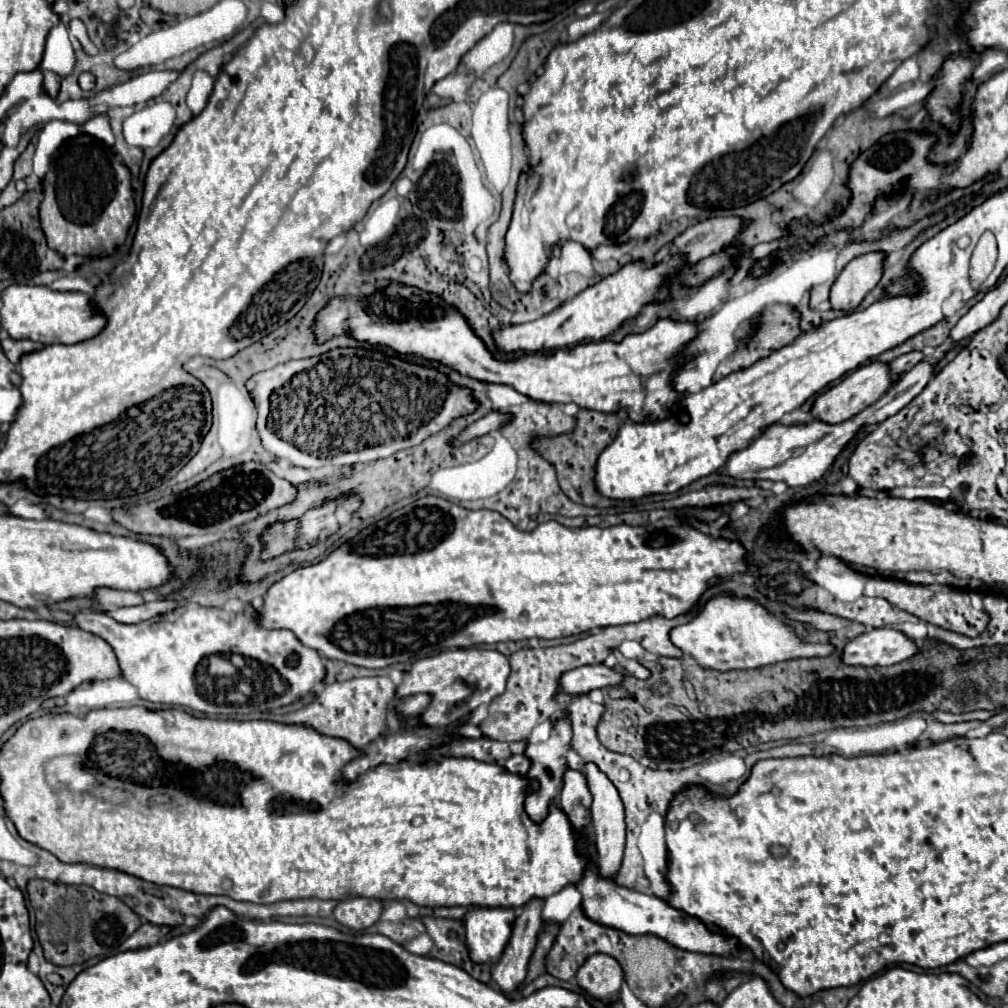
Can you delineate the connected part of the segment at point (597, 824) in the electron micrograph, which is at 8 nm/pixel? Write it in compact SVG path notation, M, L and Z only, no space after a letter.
M587 763L585 765L585 777L593 795L593 805L591 805L591 817L593 817L593 839L595 839L595 851L597 851L597 869L603 877L613 879L613 875L621 867L623 859L623 847L625 847L625 821L623 821L623 803L619 799L617 789L613 783L607 779L605 773L597 769L597 765Z

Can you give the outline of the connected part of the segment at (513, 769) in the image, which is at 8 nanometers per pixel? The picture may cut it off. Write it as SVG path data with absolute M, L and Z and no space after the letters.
M513 755L507 761L503 761L503 767L513 775L525 775L529 769L529 759L525 755Z

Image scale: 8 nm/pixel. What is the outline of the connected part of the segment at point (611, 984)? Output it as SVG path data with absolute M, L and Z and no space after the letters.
M603 953L591 955L577 971L579 987L603 1005L611 1005L617 1001L623 977L625 975L621 965L613 957Z

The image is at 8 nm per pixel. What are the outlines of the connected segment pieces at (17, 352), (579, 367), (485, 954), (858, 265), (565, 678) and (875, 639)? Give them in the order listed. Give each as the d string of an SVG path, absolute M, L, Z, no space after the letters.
M3 339L1 345L3 345L3 351L9 357L9 361L15 363L15 365L19 365L19 361L21 361L21 357L25 353L41 351L45 347L45 345L35 343L35 341L29 341L29 339Z
M375 281L367 291L349 293L345 297L331 297L325 307L317 313L313 335L317 343L325 343L333 337L347 335L361 343L369 345L385 345L393 349L399 355L415 355L427 361L437 361L449 369L455 369L461 375L473 377L477 381L487 383L503 383L519 393L531 397L533 401L541 403L577 403L583 409L593 411L605 411L605 413L617 413L621 409L627 409L629 417L633 421L645 421L645 419L661 419L667 415L667 407L679 399L679 395L671 387L671 379L675 373L675 363L679 359L679 349L691 341L697 335L697 323L683 323L683 321L671 321L671 319L659 319L651 329L639 335L627 335L621 343L611 341L599 341L599 343L585 343L577 345L573 349L559 349L547 355L541 353L525 353L517 359L503 361L495 359L493 353L487 349L485 341L475 335L473 327L453 305L447 301L441 301L435 293L425 293L421 289L413 289L411 285L401 285L397 281Z
M511 907L469 909L463 923L471 959L477 963L495 963L511 937L515 911Z
M869 253L853 259L831 287L831 309L855 311L863 297L879 283L883 273L883 253Z
M585 665L563 673L559 681L559 691L571 695L583 695L593 689L617 685L619 681L621 681L621 673L605 665Z
M873 629L851 639L839 659L843 665L895 665L917 653L915 643L895 629Z

